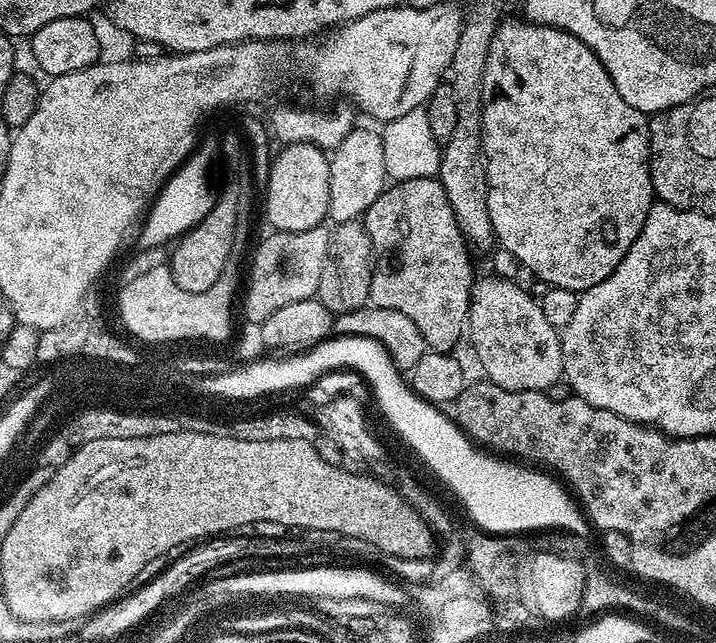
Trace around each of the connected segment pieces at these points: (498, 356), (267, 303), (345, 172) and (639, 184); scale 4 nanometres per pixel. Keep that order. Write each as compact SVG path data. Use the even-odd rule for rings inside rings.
M484 276L473 283L466 336L469 341L472 339L476 360L484 371L481 373L493 384L502 386L506 390L543 392L546 386L558 382L564 375L558 328L548 321L543 306L526 289L519 288L512 280L503 280L500 276Z
M327 227L311 228L301 232L269 231L269 236L256 248L252 256L252 273L247 273L248 293L244 296L244 316L259 326L278 306L290 306L290 302L302 302L315 297L318 282L322 278L322 266L326 262L326 250L330 235Z
M357 126L350 130L350 134L346 134L346 138L342 138L342 142L338 142L336 148L331 149L328 161L328 165L330 166L330 206L328 207L328 220L333 225L350 222L351 220L360 220L364 212L370 210L370 206L374 206L374 202L385 192L389 179L386 174L386 158L382 155L383 141L383 135L377 129L375 132L372 128Z
M523 18L505 19L496 27L494 38L490 42L490 54L486 54L486 70L480 83L482 98L482 146L486 162L486 178L488 179L488 209L492 223L492 235L518 263L529 268L540 280L553 284L556 288L565 288L568 292L579 294L590 286L598 286L626 258L626 250L638 238L642 230L642 222L646 222L646 214L654 203L652 175L648 169L648 122L645 113L634 110L630 102L618 94L610 74L593 52L578 38L571 36L560 28L547 28L544 24L533 24Z

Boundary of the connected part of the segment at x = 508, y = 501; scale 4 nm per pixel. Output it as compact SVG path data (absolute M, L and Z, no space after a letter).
M333 335L312 349L314 354L305 350L301 352L304 360L292 364L292 376L317 379L316 372L323 375L336 369L352 369L360 373L385 416L394 422L395 432L448 486L477 529L489 534L532 534L537 530L561 528L561 533L577 538L587 534L589 521L563 483L545 471L482 449L457 426L455 419L412 390L378 342L361 336Z

